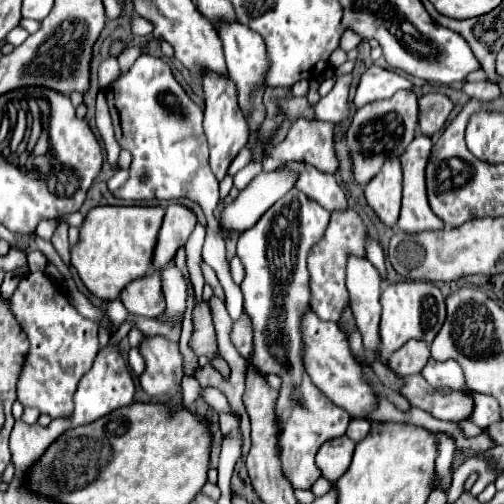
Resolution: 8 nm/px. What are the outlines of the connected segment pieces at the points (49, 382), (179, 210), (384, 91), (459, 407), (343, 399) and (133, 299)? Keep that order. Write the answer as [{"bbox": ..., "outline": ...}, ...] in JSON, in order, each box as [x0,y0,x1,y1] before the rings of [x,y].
[{"bbox":[12,273,100,419],"outline":[[[28,273],[12,295],[12,313],[30,341],[30,351],[18,381],[18,401],[36,407],[52,419],[72,417],[76,383],[86,375],[100,351],[98,325],[82,317],[68,301],[64,289],[44,273]]]},{"bbox":[152,203,196,269],"outline":[[[170,203],[166,207],[164,223],[158,231],[156,247],[152,253],[152,269],[162,269],[176,257],[176,251],[186,245],[190,233],[194,231],[194,225],[196,215],[184,205]]]},{"bbox":[354,65,412,107],"outline":[[[372,65],[360,79],[358,89],[356,89],[356,97],[354,97],[354,105],[356,107],[364,107],[368,103],[380,101],[380,99],[388,99],[392,97],[396,91],[400,89],[412,89],[412,83],[388,69],[376,67]]]},{"bbox":[400,375,472,421],"outline":[[[422,375],[404,377],[406,385],[400,391],[412,407],[420,407],[432,413],[436,419],[444,421],[466,421],[472,413],[472,399],[464,395],[464,391],[450,391],[450,387],[434,389],[430,387]]]},{"bbox":[300,309,378,419],"outline":[[[306,309],[300,317],[300,333],[304,337],[304,367],[312,383],[352,417],[364,419],[376,407],[378,399],[372,395],[368,383],[362,379],[362,367],[354,361],[346,335],[342,335],[336,323],[320,321],[310,309]]]},{"bbox":[120,271,166,317],"outline":[[[150,271],[148,275],[132,281],[120,293],[120,301],[132,315],[158,317],[166,309],[166,301],[160,287],[160,273]]]}]

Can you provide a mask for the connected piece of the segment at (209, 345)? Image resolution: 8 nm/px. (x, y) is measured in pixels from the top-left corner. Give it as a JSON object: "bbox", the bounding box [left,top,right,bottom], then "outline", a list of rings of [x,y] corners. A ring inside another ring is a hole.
{"bbox":[190,303,218,363],"outline":[[[200,303],[194,307],[194,331],[190,337],[190,347],[194,349],[194,353],[198,357],[204,355],[210,363],[212,363],[212,359],[218,357],[212,315],[210,315],[210,309],[206,303]]]}

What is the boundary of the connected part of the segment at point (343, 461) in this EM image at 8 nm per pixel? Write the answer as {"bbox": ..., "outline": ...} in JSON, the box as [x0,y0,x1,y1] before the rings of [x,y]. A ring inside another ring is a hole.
{"bbox":[316,435,356,483],"outline":[[[346,435],[326,441],[320,447],[320,451],[316,453],[316,465],[322,473],[322,477],[332,483],[336,479],[340,479],[352,461],[354,447],[356,447],[356,443],[352,439],[348,439]]]}

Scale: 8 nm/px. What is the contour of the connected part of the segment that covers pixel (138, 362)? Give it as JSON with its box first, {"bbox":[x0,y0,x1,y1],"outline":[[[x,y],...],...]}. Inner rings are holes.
{"bbox":[127,348,145,376],"outline":[[[131,348],[128,352],[127,362],[135,376],[140,376],[145,370],[145,361],[137,348]]]}

